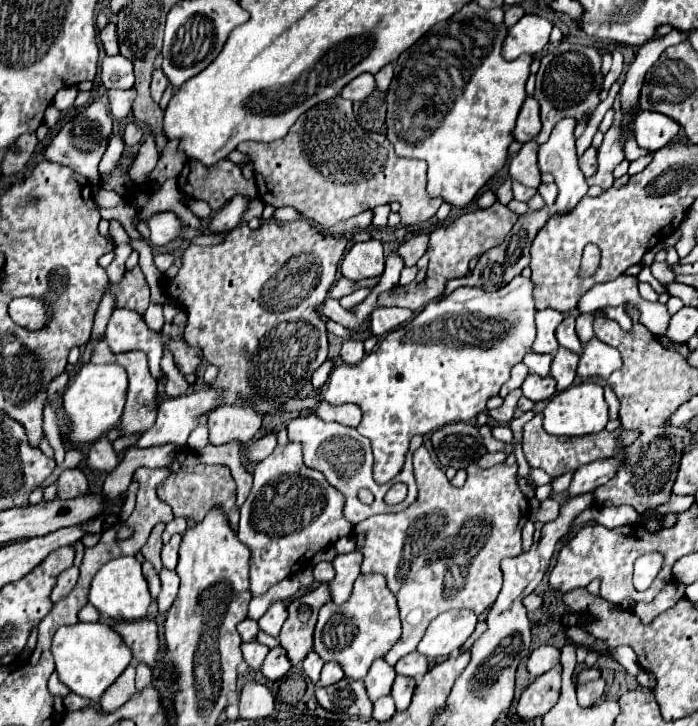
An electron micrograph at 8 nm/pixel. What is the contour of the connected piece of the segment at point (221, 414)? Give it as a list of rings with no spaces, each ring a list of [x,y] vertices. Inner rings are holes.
[[[220,405],[208,411],[206,417],[212,445],[224,445],[232,439],[248,443],[262,427],[262,415],[258,415],[252,407]]]

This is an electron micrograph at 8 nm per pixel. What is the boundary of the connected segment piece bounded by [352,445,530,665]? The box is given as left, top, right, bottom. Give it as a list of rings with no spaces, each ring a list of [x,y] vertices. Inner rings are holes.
[[[422,445],[414,451],[414,477],[418,483],[418,499],[402,513],[396,515],[374,515],[360,521],[354,527],[356,549],[364,555],[362,573],[380,573],[388,581],[388,589],[396,595],[402,619],[402,637],[384,657],[390,665],[396,665],[404,655],[416,651],[420,639],[424,637],[430,621],[450,609],[468,609],[476,615],[488,611],[500,589],[502,589],[502,569],[500,561],[506,557],[516,557],[522,553],[522,529],[520,517],[524,507],[524,521],[528,521],[530,505],[516,483],[516,465],[496,465],[490,469],[480,469],[474,463],[468,465],[468,479],[464,487],[454,487],[444,471],[436,467],[430,459],[428,449]]]

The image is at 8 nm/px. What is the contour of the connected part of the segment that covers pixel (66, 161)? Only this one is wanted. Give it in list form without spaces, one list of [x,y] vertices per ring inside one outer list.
[[[94,101],[88,107],[84,107],[72,121],[68,121],[60,133],[52,139],[52,143],[46,149],[46,159],[66,165],[72,171],[84,175],[92,185],[100,183],[100,175],[98,175],[98,163],[108,147],[108,139],[112,133],[112,117],[110,111],[106,109],[104,103]]]

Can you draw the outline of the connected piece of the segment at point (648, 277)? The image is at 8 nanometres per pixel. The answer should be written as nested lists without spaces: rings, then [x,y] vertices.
[[[649,267],[643,268],[642,271],[638,274],[637,279],[639,281],[648,282],[654,291],[658,293],[658,295],[664,295],[664,293],[668,293],[666,291],[666,287],[660,283],[651,273]]]

